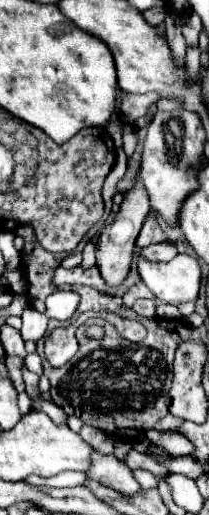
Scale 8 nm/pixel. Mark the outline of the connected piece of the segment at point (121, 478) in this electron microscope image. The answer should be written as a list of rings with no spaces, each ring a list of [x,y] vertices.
[[[95,451],[91,457],[91,467],[87,471],[87,477],[99,481],[101,485],[125,497],[133,497],[143,491],[137,479],[133,477],[131,469],[125,463],[117,461],[113,455],[103,455],[99,451]]]

